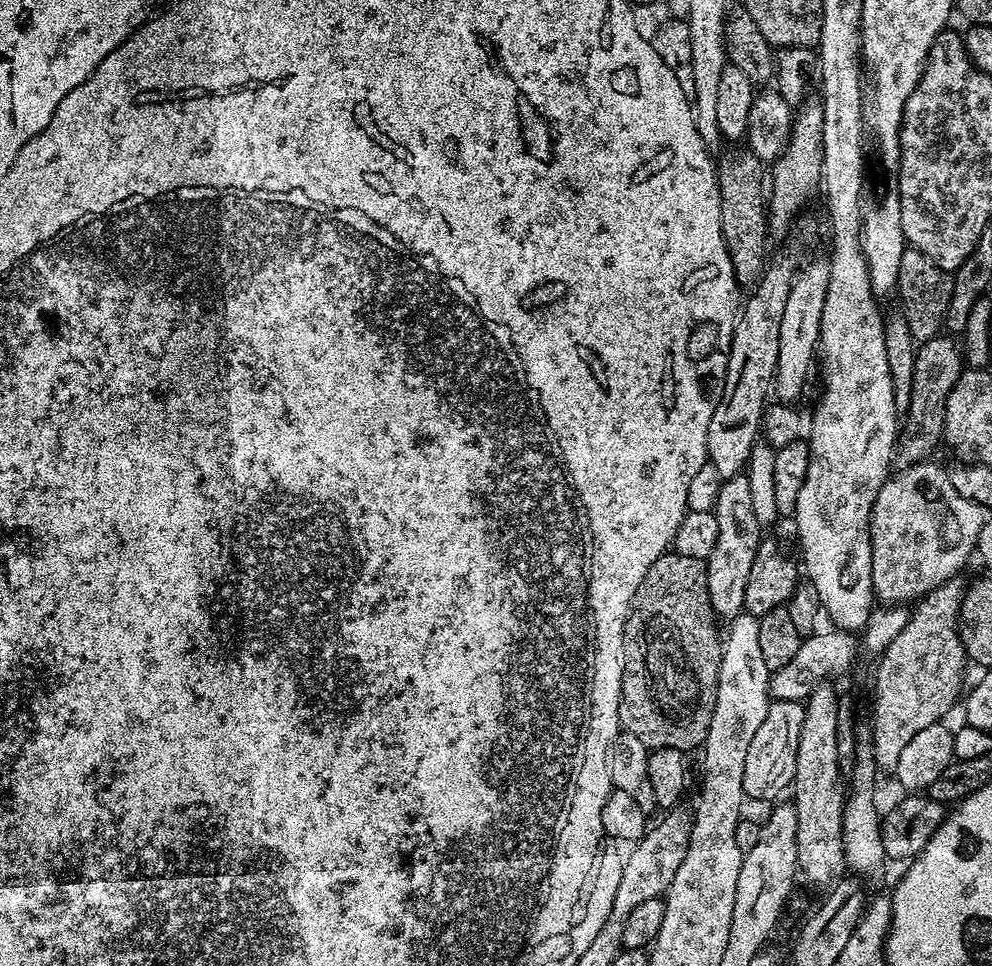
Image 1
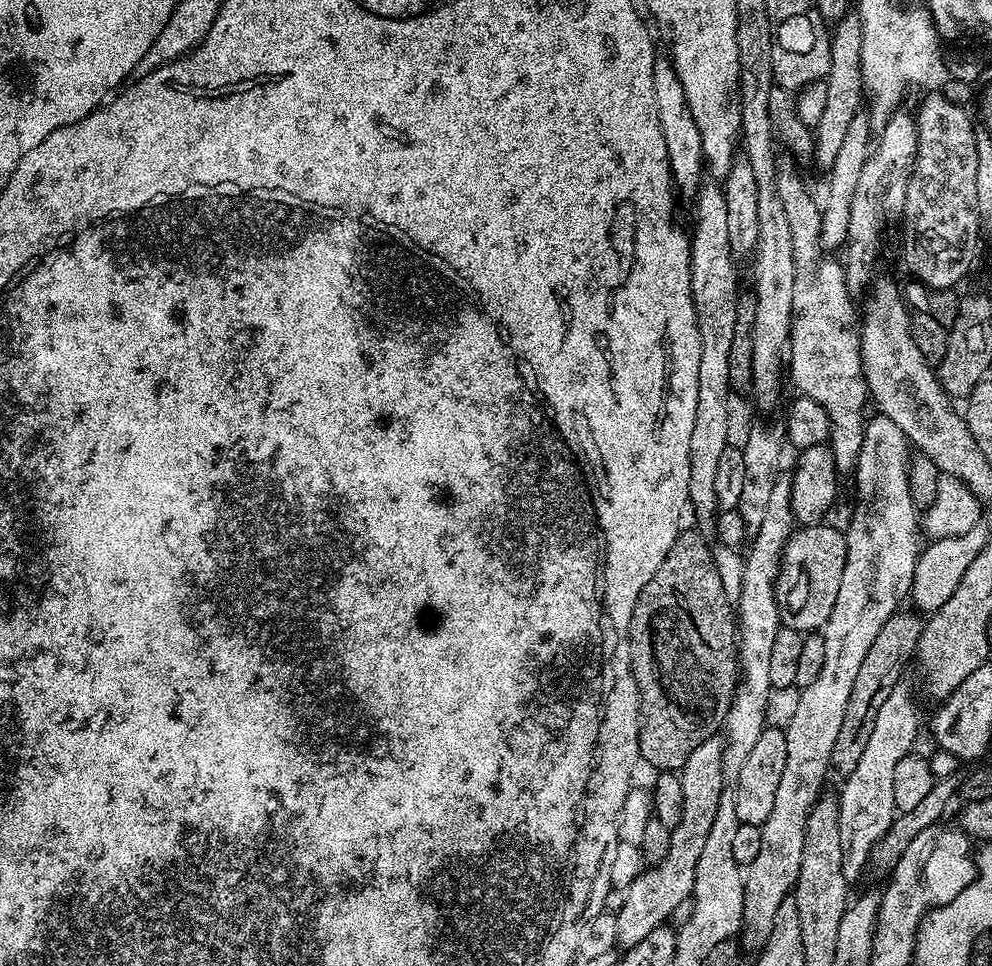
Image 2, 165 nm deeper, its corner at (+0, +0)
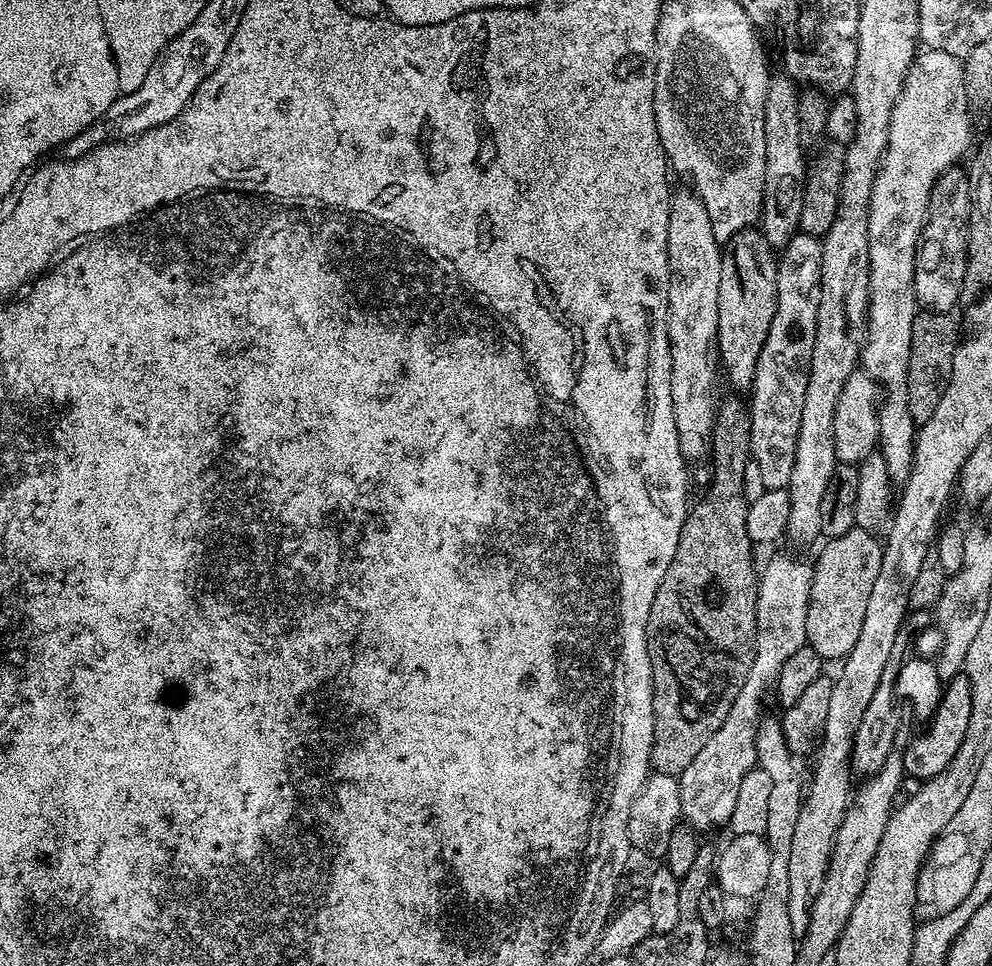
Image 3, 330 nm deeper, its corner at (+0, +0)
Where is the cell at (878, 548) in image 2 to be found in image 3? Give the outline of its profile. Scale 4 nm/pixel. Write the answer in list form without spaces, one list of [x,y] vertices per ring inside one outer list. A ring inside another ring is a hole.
[[[929,48],[921,51],[913,60],[904,79],[904,85],[890,118],[888,145],[880,169],[876,171],[874,186],[870,190],[868,207],[868,253],[870,254],[870,294],[868,295],[868,331],[864,337],[864,347],[860,349],[860,364],[863,372],[875,380],[883,393],[878,411],[880,438],[878,450],[886,458],[886,470],[890,470],[893,481],[904,482],[912,472],[912,446],[916,443],[917,424],[910,418],[906,378],[910,362],[910,334],[914,330],[914,318],[918,311],[914,294],[914,262],[916,247],[920,241],[920,231],[928,219],[928,203],[934,182],[948,168],[955,168],[960,159],[969,155],[973,147],[972,117],[963,81],[961,57],[942,54],[942,50]]]

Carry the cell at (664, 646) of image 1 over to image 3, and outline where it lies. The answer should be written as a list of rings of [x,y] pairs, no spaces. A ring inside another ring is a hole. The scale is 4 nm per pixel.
[[[732,394],[729,400],[721,399],[716,410],[716,422],[712,427],[712,442],[710,445],[710,461],[712,460],[712,481],[708,484],[708,493],[700,501],[693,503],[688,510],[688,516],[682,526],[682,534],[678,538],[678,550],[674,550],[674,558],[658,586],[658,594],[654,594],[654,606],[650,606],[650,618],[646,622],[646,646],[650,654],[652,667],[652,693],[654,694],[654,746],[652,747],[653,773],[661,772],[667,776],[679,778],[682,770],[694,762],[694,757],[702,751],[702,746],[710,742],[710,734],[726,722],[726,714],[730,714],[730,706],[734,706],[734,698],[738,698],[738,690],[742,690],[742,682],[746,682],[746,674],[750,674],[750,666],[756,653],[756,585],[758,583],[758,568],[754,563],[752,543],[746,534],[746,510],[749,500],[744,497],[742,477],[746,474],[746,466],[752,459],[752,443],[750,442],[749,405],[739,400],[739,395]]]

